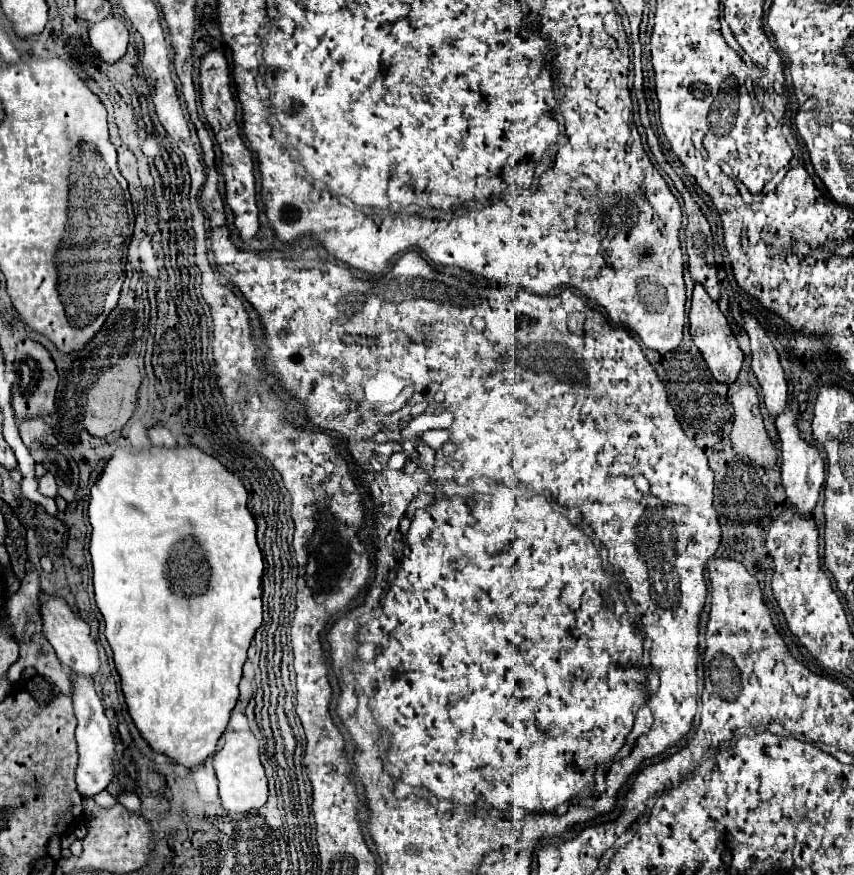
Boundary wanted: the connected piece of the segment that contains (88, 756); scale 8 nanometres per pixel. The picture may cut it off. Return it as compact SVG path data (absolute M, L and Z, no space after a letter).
M75 676L73 678L73 708L75 708L75 718L77 718L77 746L79 746L79 766L77 766L77 790L81 796L95 796L103 792L111 780L117 774L115 768L115 738L109 728L109 720L103 712L101 698L97 696L91 680L85 676Z

